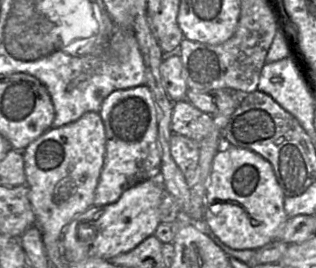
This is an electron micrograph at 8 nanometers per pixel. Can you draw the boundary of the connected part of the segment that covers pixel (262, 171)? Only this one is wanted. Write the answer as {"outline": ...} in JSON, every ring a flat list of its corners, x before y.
{"outline":[[224,144,212,161,205,193,204,220,228,247,256,250,276,240,280,228,287,221,285,197,266,159,251,150]]}

